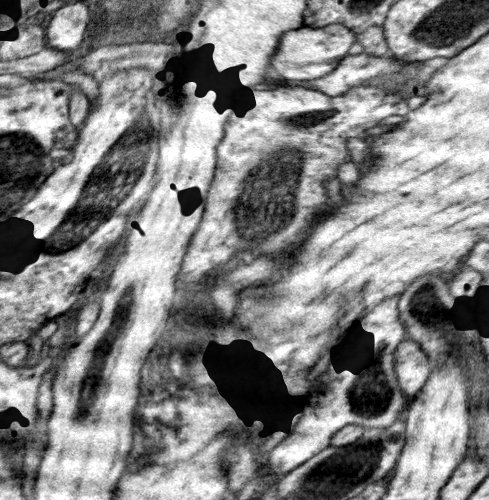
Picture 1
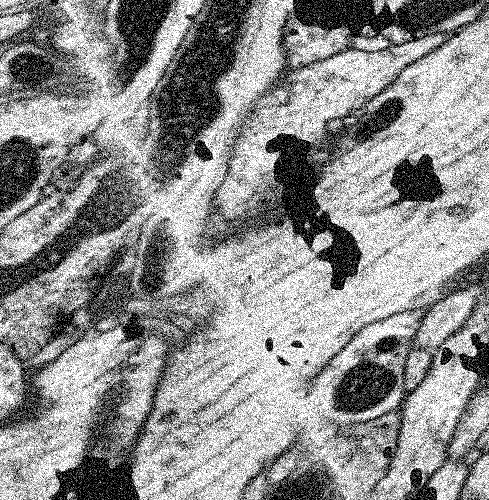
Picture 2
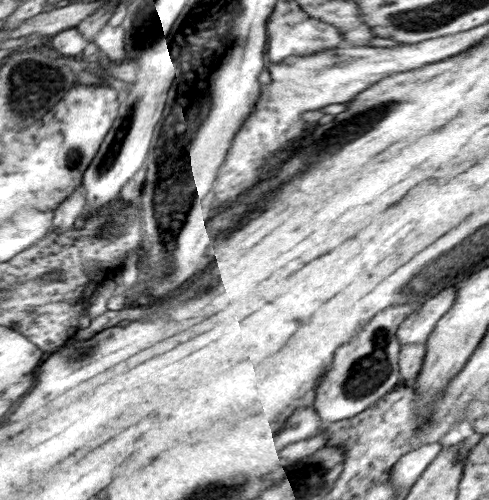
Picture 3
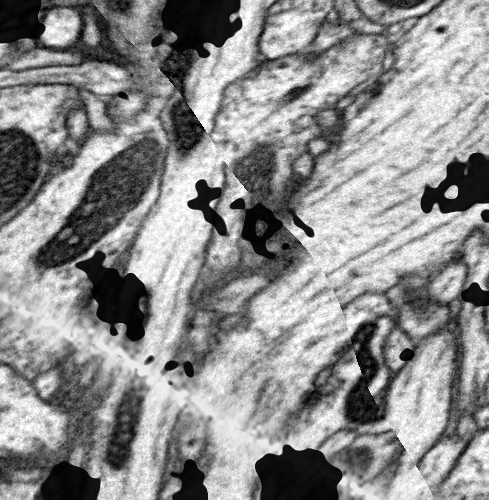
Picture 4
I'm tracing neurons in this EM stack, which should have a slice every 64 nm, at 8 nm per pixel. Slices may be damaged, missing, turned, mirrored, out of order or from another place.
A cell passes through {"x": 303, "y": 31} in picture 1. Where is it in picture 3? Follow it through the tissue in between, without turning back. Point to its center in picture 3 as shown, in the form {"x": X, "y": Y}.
{"x": 290, "y": 31}

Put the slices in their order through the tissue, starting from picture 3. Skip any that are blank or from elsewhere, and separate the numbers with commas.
3, 2, 4, 1

